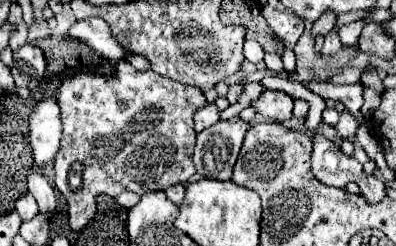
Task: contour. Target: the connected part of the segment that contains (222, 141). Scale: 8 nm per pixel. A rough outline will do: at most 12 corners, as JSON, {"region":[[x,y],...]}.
{"region":[[232,117],[200,131],[198,177],[232,179],[248,123]]}

